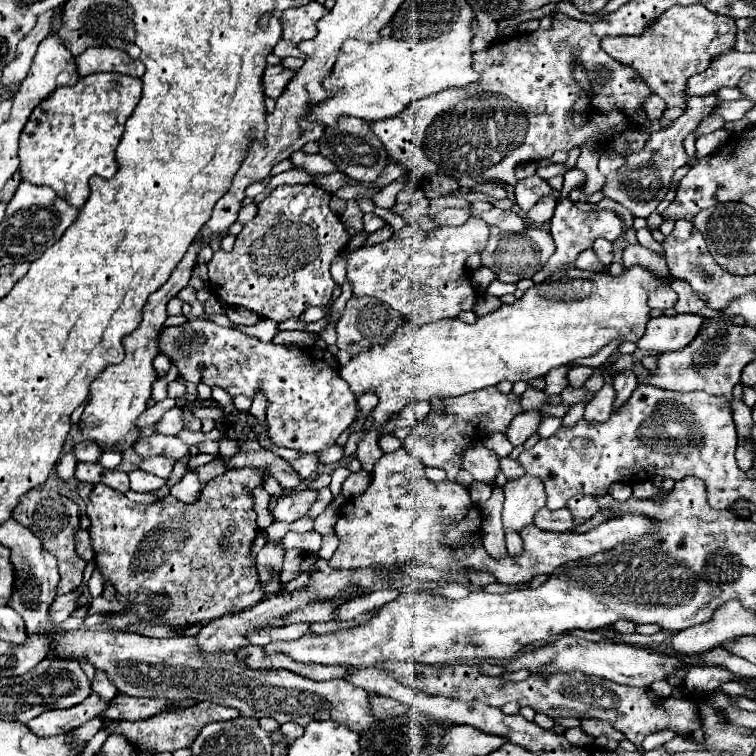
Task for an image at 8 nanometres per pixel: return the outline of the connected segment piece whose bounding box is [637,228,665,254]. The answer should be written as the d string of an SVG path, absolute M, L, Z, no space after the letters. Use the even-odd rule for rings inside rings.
M643 228L643 230L637 232L637 240L639 240L639 244L643 244L643 246L649 248L649 250L653 250L653 252L657 252L657 254L665 254L665 252L663 252L663 246L661 246L659 242L655 242L655 238L651 236L651 232L649 232L647 228Z

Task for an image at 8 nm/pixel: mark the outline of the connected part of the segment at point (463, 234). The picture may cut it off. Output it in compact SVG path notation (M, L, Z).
M471 216L459 228L443 226L421 236L419 232L405 240L387 240L371 248L355 250L347 260L347 280L355 296L375 296L395 310L401 310L415 324L457 318L461 310L473 310L477 292L471 286L465 260L469 254L485 248L489 224Z

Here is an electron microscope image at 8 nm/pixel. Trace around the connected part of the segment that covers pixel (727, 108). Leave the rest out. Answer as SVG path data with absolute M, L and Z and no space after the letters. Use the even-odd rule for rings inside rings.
M735 100L735 102L721 102L721 106L713 112L713 114L721 114L725 120L739 120L743 118L743 114L753 108L753 104L749 104L749 100Z

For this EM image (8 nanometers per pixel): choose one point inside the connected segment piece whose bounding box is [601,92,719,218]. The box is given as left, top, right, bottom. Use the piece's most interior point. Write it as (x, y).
(646, 175)

